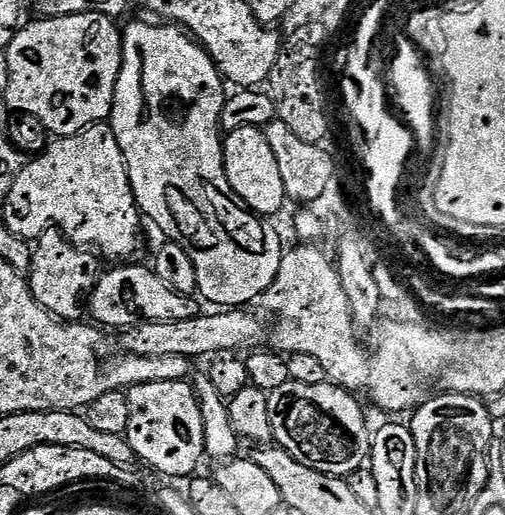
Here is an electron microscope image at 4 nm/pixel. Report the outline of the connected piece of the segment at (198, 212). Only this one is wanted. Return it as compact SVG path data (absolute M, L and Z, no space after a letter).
M150 21L154 23L130 23L122 31L122 64L120 65L120 77L116 81L116 93L114 94L114 104L110 110L108 126L114 130L116 141L120 145L120 153L124 153L126 162L126 172L132 185L132 193L138 202L138 210L142 212L147 220L150 219L163 231L169 242L181 246L188 257L192 259L196 269L196 281L198 282L197 294L201 296L207 304L215 303L218 309L242 309L257 300L272 285L276 273L280 269L280 261L284 254L282 239L278 236L278 231L273 227L273 222L259 217L249 210L245 203L238 198L228 181L226 172L226 159L222 156L224 146L224 135L220 130L222 126L222 110L228 98L227 88L218 67L212 61L208 52L198 44L197 39L191 37L181 26L171 25L166 21Z

